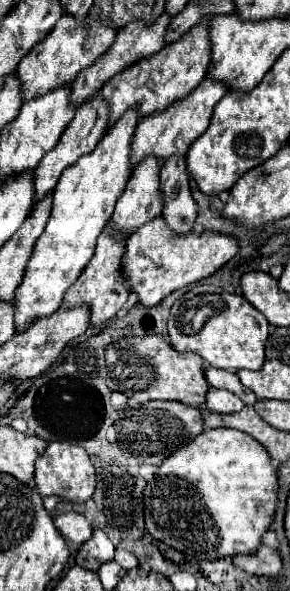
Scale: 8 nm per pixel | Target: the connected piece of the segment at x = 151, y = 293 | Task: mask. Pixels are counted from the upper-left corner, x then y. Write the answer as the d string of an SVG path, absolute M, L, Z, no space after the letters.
M155 217L127 239L125 257L123 257L123 273L129 279L131 291L139 295L139 303L155 305L171 291L191 285L199 279L213 275L219 267L223 267L235 253L239 251L237 239L219 231L187 231L183 235L175 233L163 217Z

